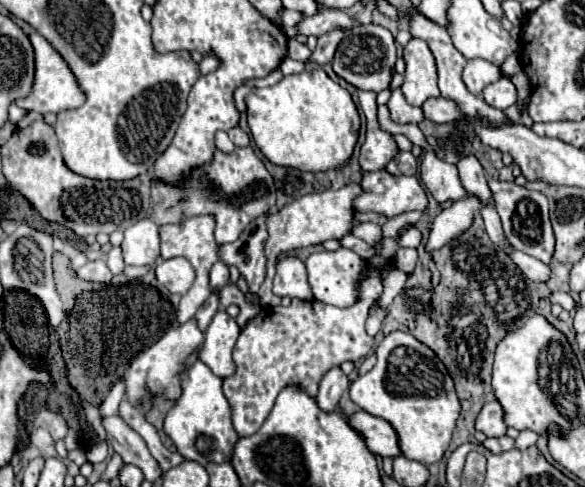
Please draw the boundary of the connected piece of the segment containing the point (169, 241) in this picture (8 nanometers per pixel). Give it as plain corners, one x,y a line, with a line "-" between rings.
203,214
203,216
191,216
187,220
181,220
179,224
163,224
159,226
159,234
161,234
161,258
173,258
173,256
183,256
191,262
191,266
195,268
195,282
191,286
191,290
187,294
181,296
181,304
179,304
179,314
177,314
177,322
185,324
187,320
193,318
193,314
199,310
199,306
209,298
211,294
211,286
209,286
209,270
211,266
219,260
219,246
213,238
213,230
215,230
215,218
213,214

